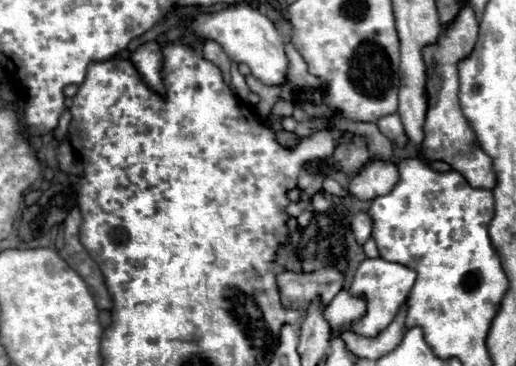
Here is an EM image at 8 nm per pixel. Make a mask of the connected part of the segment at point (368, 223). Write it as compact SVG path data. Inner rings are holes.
M360 211L360 213L354 215L350 227L352 227L352 231L354 231L356 241L362 245L362 243L366 243L366 239L368 239L370 233L372 233L372 217L370 217L368 213Z

